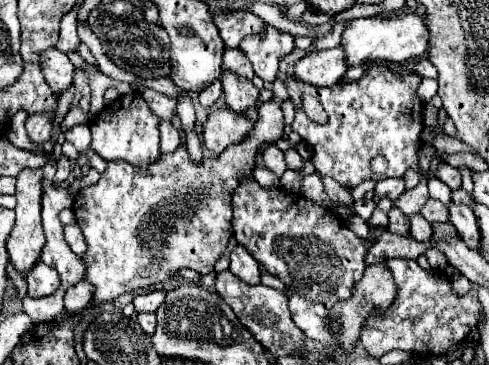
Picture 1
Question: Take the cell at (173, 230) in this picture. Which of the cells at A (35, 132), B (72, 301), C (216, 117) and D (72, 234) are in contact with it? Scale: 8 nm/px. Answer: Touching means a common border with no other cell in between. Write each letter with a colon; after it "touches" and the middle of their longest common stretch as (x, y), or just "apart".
A: apart
B: touches (92, 289)
C: touches (239, 140)
D: touches (83, 237)

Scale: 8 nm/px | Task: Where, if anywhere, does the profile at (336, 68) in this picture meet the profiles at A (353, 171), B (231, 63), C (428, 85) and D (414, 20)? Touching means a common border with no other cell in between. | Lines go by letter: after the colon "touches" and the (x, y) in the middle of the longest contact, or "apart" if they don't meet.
A: touches (312, 83)
B: apart
C: apart
D: touches (344, 56)

